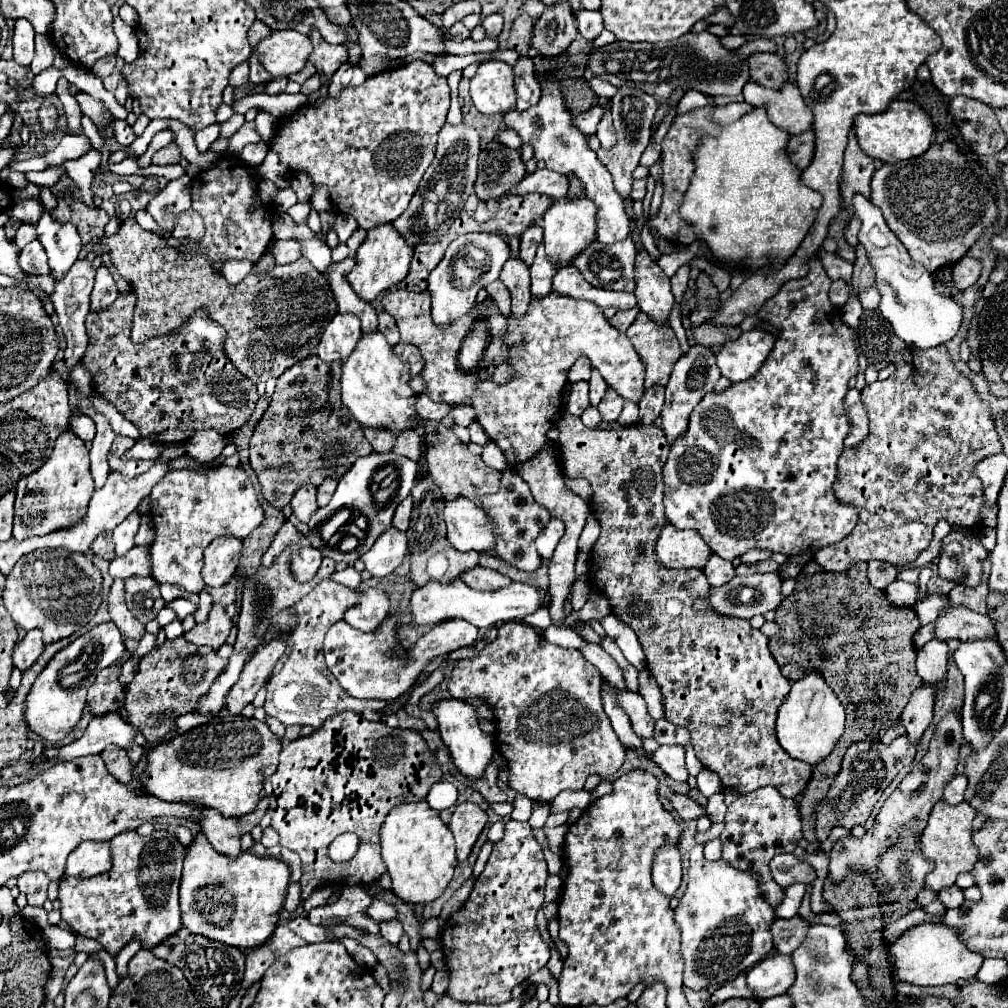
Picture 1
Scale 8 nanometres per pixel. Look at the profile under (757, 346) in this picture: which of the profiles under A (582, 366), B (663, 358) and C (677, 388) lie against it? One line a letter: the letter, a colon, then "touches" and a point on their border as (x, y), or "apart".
A: apart
B: apart
C: touches (718, 366)

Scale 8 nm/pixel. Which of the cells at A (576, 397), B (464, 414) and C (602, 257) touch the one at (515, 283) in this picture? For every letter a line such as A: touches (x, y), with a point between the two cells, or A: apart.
A: apart
B: apart
C: apart

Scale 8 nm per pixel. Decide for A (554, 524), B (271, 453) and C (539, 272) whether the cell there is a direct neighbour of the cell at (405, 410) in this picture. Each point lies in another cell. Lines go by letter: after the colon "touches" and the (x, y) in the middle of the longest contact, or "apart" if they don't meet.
A: apart
B: touches (357, 421)
C: apart

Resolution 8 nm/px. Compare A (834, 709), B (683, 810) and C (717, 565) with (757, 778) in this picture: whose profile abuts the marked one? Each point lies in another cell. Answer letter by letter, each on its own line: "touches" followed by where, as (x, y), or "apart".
A: touches (776, 734)
B: apart
C: touches (706, 578)

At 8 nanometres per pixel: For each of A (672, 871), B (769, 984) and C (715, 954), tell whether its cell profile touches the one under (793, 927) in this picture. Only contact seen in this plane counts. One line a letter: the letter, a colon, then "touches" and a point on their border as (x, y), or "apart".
A: apart
B: touches (783, 953)
C: touches (772, 934)

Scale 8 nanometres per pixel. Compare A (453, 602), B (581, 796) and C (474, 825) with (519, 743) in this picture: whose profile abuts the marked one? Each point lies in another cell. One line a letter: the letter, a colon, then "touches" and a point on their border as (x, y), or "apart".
A: touches (510, 621)
B: touches (563, 790)
C: apart

